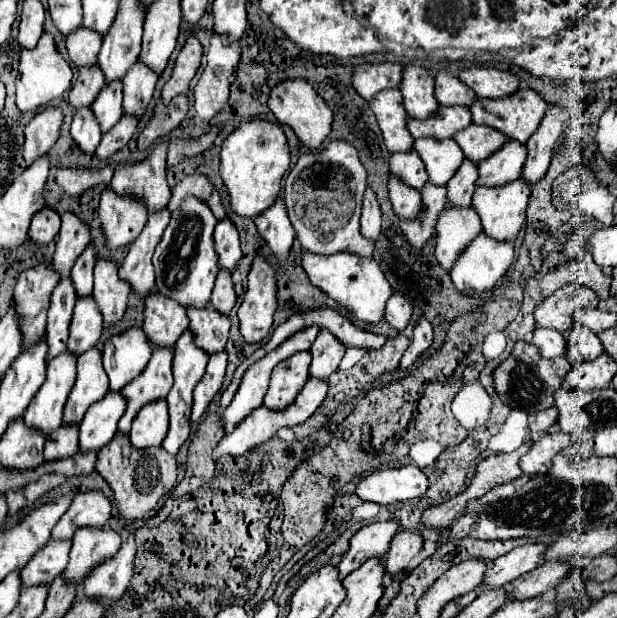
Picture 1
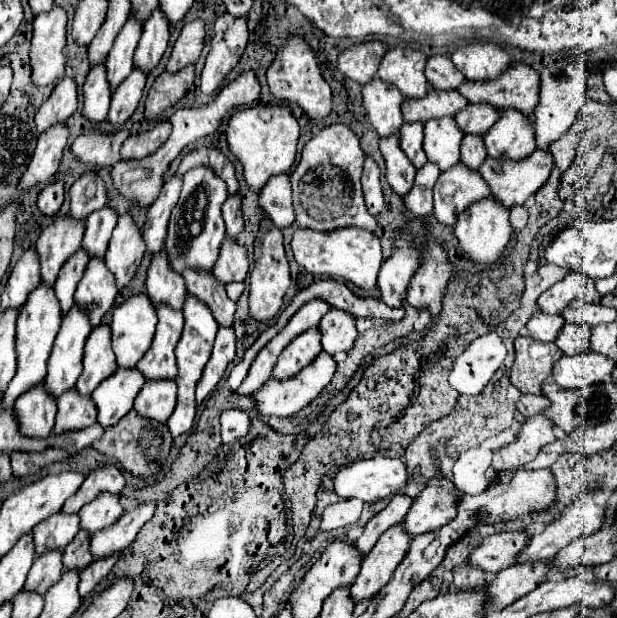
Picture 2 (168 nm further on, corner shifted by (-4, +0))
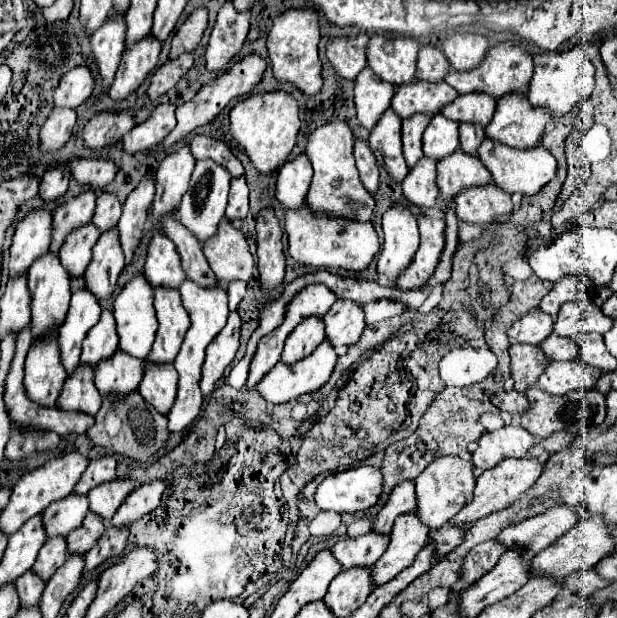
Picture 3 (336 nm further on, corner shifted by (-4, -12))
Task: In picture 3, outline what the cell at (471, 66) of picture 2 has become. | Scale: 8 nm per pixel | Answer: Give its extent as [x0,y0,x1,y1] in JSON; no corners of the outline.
[442,32,488,70]

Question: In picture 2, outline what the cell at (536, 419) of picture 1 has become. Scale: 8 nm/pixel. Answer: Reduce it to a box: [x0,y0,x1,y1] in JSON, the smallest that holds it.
[518,394,550,418]

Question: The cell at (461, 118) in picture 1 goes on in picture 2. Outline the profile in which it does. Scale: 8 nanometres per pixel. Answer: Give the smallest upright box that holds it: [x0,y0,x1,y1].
[402,90,468,122]

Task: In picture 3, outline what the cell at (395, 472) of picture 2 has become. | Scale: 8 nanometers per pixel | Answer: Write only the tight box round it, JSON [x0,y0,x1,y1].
[314,466,382,512]

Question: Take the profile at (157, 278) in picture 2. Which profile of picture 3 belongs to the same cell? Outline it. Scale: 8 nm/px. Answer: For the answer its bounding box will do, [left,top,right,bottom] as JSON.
[144,232,186,288]

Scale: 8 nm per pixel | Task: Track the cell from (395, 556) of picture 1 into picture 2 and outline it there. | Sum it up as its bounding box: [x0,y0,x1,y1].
[406,478,456,538]

